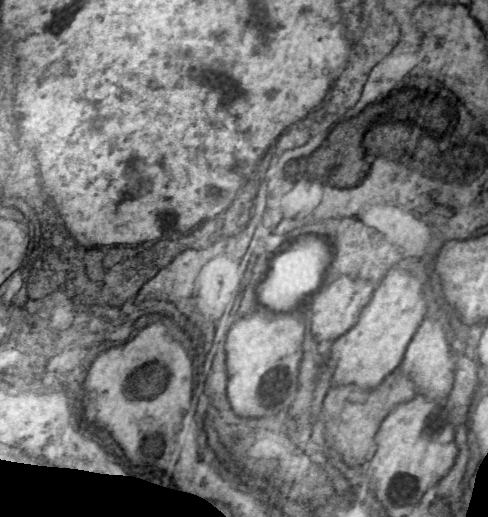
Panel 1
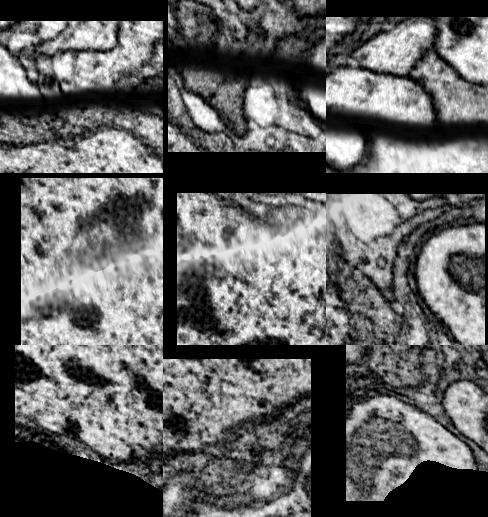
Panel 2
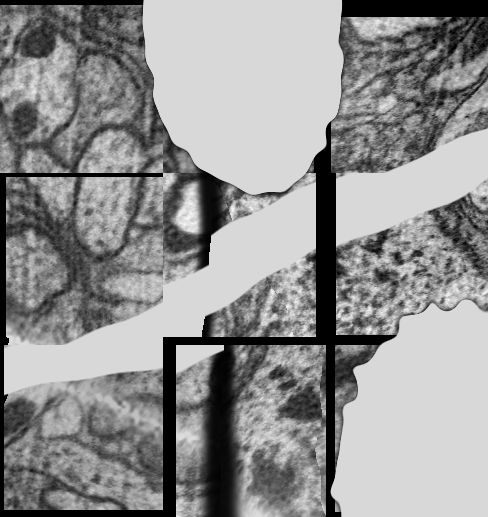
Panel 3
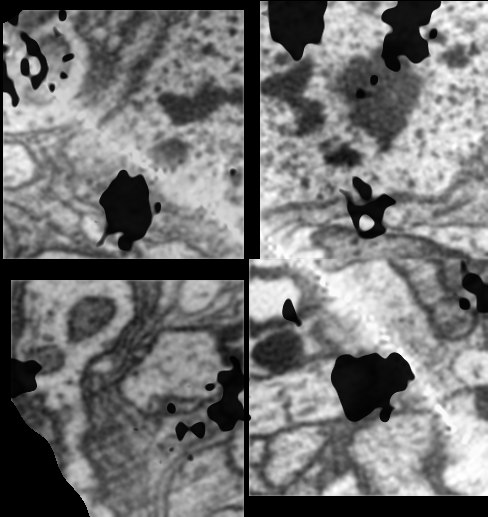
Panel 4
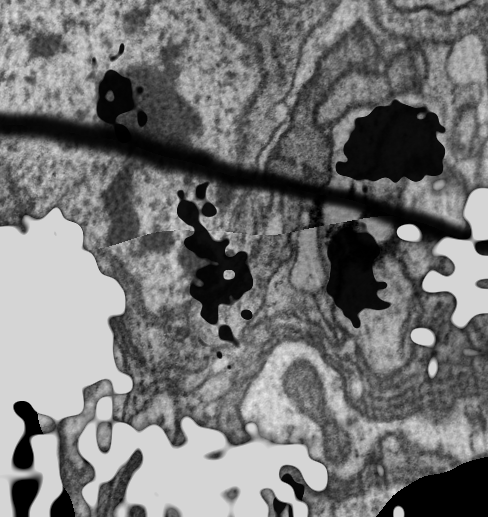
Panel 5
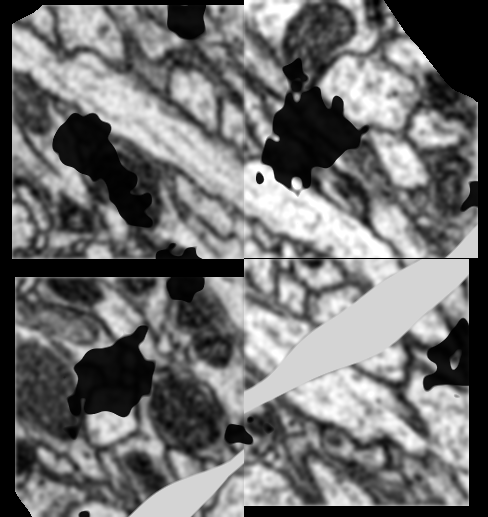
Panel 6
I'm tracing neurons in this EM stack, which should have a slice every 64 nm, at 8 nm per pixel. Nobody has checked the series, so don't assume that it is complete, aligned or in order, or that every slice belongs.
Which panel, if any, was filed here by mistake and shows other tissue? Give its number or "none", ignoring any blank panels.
6

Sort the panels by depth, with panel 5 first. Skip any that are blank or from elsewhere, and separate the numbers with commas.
5, 4, 2, 3, 1

